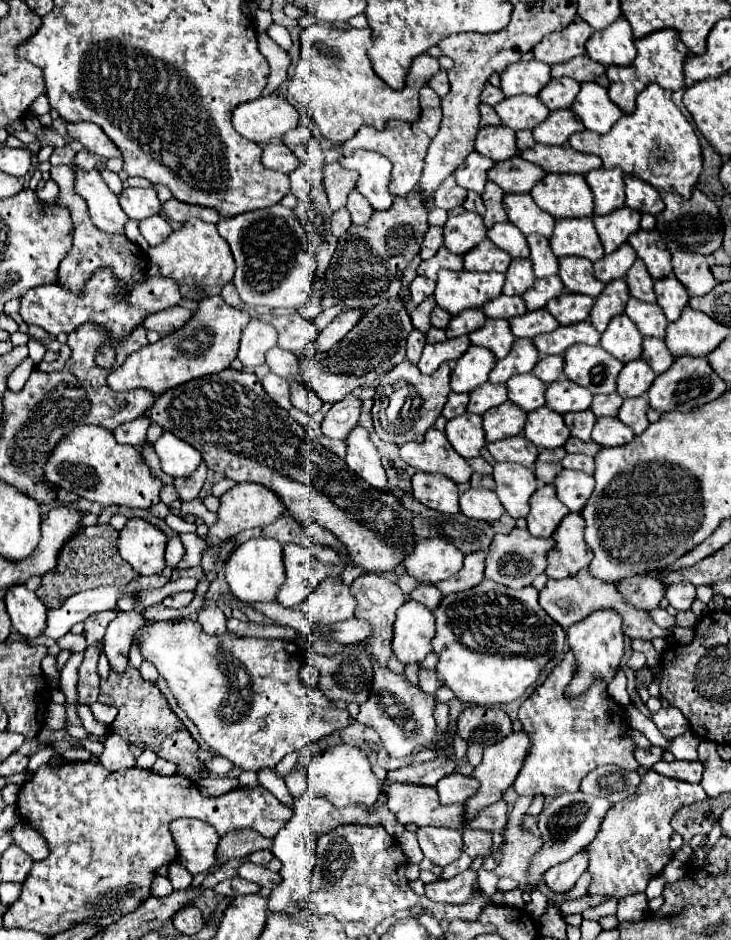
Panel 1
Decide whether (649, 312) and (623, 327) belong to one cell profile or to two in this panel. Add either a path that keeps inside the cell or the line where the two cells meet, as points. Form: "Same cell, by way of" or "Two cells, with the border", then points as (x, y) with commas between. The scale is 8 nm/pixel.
Two cells, with the border (625, 314), (628, 315), (628, 317), (632, 319), (632, 321), (638, 326), (638, 329), (640, 330), (640, 333), (643, 336)

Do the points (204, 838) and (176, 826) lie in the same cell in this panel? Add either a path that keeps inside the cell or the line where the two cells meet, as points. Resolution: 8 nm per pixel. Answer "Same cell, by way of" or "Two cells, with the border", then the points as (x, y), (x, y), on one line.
Same cell, by way of (193, 835)

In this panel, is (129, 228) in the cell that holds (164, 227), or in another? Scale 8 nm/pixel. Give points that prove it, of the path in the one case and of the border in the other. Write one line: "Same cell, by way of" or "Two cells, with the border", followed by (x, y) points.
Two cells, with the border (140, 221), (140, 231), (142, 232), (144, 239), (146, 239), (146, 241), (148, 242), (148, 245), (151, 246)

